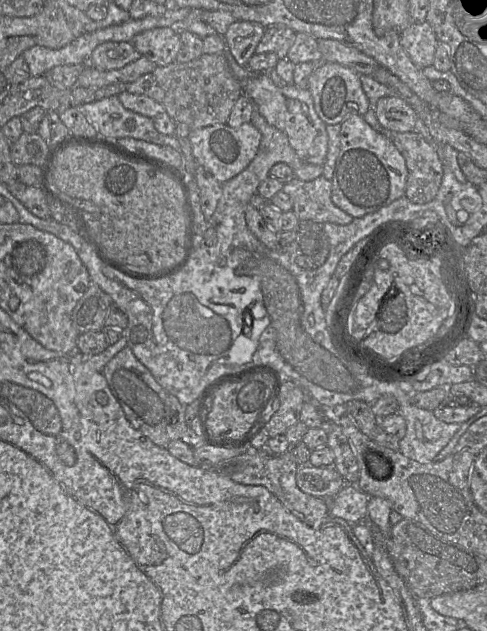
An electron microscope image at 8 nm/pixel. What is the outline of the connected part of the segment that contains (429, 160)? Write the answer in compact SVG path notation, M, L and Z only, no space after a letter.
M384 130L381 133L388 136L390 141L395 145L406 161L408 177L406 181L405 196L411 202L416 204L425 204L431 202L438 194L443 178L443 164L438 156L438 153L436 152L436 145L434 143L427 142L421 135L415 132L399 133L387 132Z

